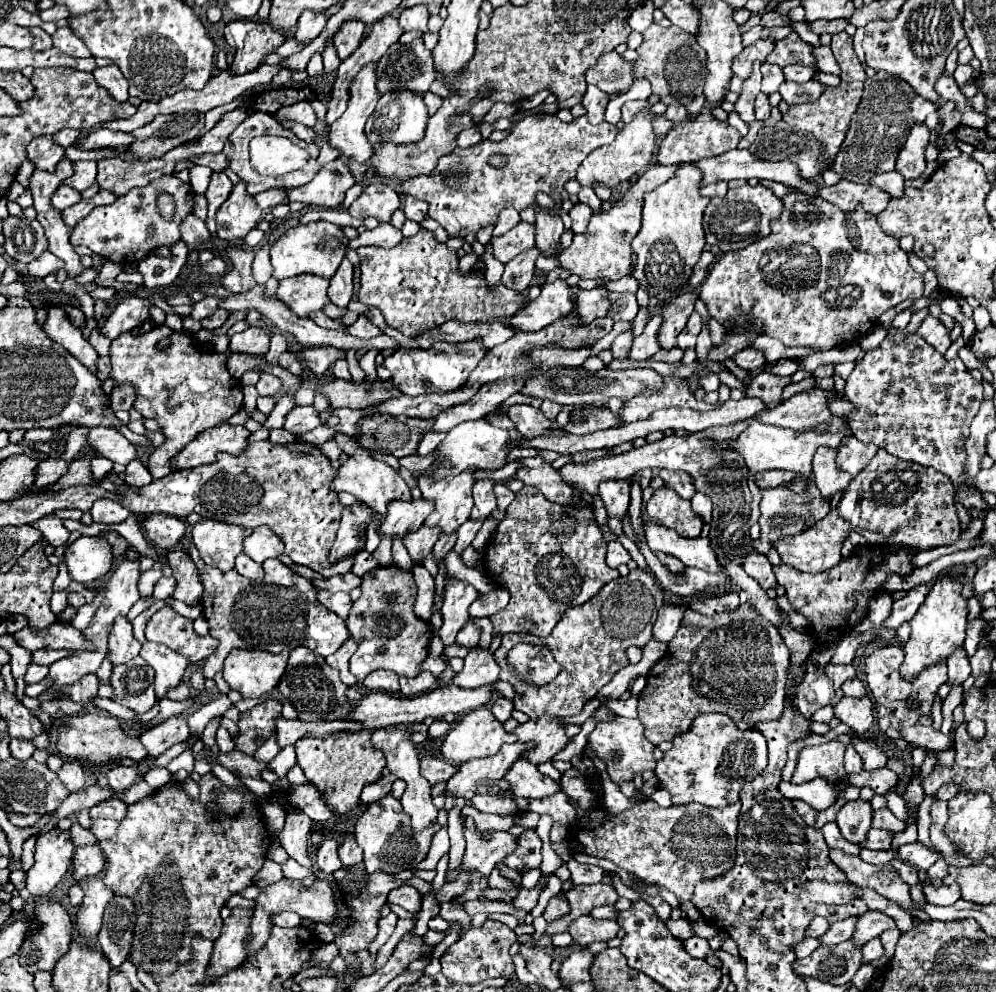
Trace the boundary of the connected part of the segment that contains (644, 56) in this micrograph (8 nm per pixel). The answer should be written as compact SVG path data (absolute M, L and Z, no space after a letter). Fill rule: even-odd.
M651 24L643 32L643 44L637 48L639 60L633 68L633 80L645 78L651 84L651 94L659 96L665 106L687 106L697 96L703 94L703 84L707 78L707 58L703 48L697 44L693 34L683 32L677 26L661 28L659 24Z

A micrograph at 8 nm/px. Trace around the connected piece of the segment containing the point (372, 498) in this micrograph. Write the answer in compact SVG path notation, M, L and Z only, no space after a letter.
M357 452L357 454L349 456L349 460L339 468L335 480L331 482L331 488L333 488L335 492L349 492L349 494L353 494L359 502L363 502L365 506L377 510L377 512L382 515L382 519L376 524L376 531L378 530L379 524L383 521L383 518L385 518L385 510L387 510L387 504L389 504L389 502L393 502L393 500L411 500L411 492L409 492L405 480L403 480L391 466L387 466L383 460L371 458L367 452Z

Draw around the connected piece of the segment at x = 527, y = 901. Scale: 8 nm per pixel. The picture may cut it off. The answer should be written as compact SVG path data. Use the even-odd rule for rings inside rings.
M539 880L539 884L537 884L537 888L533 888L533 890L527 890L527 888L521 888L519 890L519 894L511 900L511 904L515 906L515 908L519 908L519 910L525 910L525 912L529 912L531 908L535 908L535 904L537 904L537 898L539 898L539 892L541 892L541 888L547 884L547 880Z

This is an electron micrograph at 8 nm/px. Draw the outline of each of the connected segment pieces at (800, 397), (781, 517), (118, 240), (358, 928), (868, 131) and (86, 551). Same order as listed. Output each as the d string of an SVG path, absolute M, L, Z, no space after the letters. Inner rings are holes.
M815 388L809 392L801 392L791 396L789 400L777 404L773 410L763 410L755 416L755 420L763 424L777 424L781 428L793 428L793 430L809 430L815 428L821 422L829 424L829 430L833 432L845 432L845 418L837 418L827 408L827 398L833 392Z
M809 476L807 490L803 494L793 494L785 486L763 490L761 518L759 518L761 536L765 540L779 540L779 538L789 536L789 534L801 534L805 524L809 524L809 520L821 520L823 516L827 516L827 512L829 512L829 502L825 502L821 498L819 490L817 490L817 486L813 482L813 476Z
M163 176L163 180L157 180L155 184L147 184L143 188L133 188L125 196L119 196L115 200L115 204L93 208L93 212L89 216L85 216L83 220L79 220L77 226L73 228L71 244L87 246L95 254L103 256L105 260L117 262L117 264L133 264L133 262L139 262L145 256L149 256L159 246L165 246L165 244L171 246L171 244L179 242L181 240L179 224L191 212L193 212L191 186L187 182L181 182L175 176ZM159 192L171 194L177 202L175 208L179 208L179 210L171 222L163 220L157 212L157 194ZM149 228L153 228L153 234L149 234Z
M357 864L357 866L351 866L351 868L339 868L333 876L335 876L339 888L343 890L343 896L345 896L347 906L353 910L353 916L351 916L353 918L353 924L351 924L351 928L347 928L345 932L337 934L335 944L339 948L339 956L345 960L347 966L361 964L361 958L357 956L357 950L367 950L371 946L371 942L375 940L375 936L377 936L377 920L381 916L379 912L381 912L381 906L387 900L387 894L393 888L397 888L397 886L401 886L405 882L395 880L393 876L383 874L383 872L375 872L375 874L369 876L365 872L363 864Z
M879 72L875 78L867 78L865 96L851 118L849 132L833 162L833 170L843 180L859 184L867 182L867 178L879 172L893 172L899 148L903 148L903 140L907 140L907 128L911 128L911 124L925 122L925 118L935 110L937 106L913 92L905 80L893 78L885 72Z
M79 536L63 556L71 580L81 584L91 584L111 570L111 546L105 538Z

